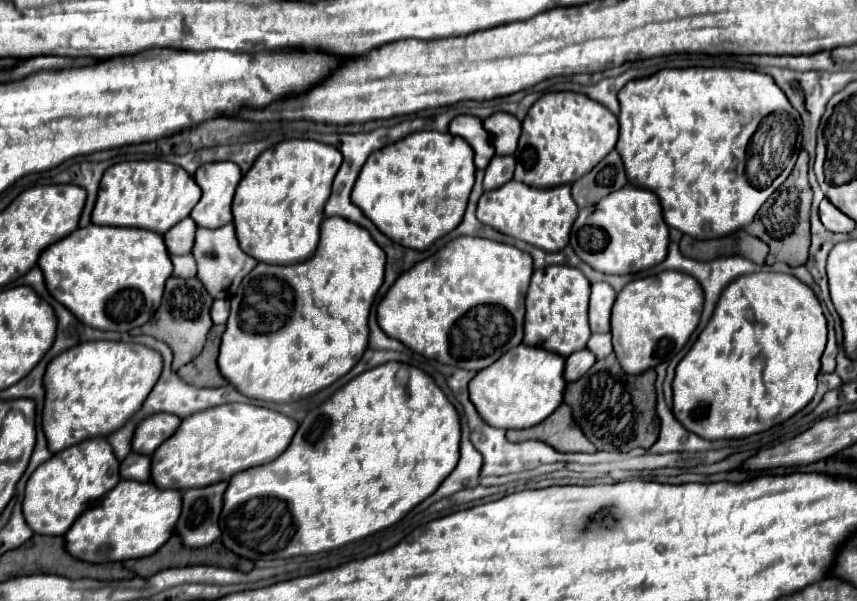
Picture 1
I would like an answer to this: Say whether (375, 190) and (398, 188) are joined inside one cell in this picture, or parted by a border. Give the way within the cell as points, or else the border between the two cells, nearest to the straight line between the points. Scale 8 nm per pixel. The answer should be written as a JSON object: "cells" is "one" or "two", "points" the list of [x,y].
{"cells":"one","points":[[386,187]]}

